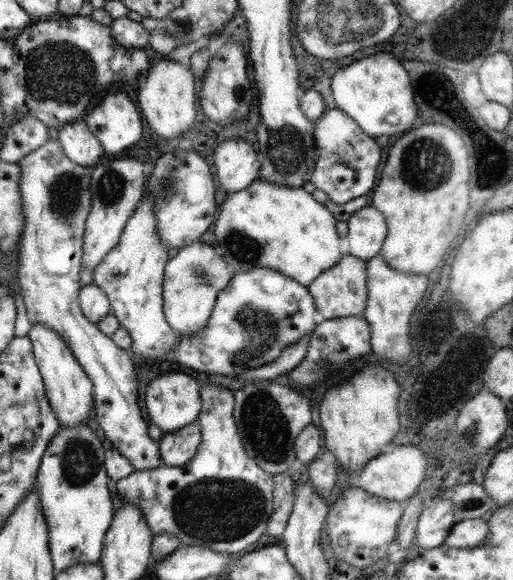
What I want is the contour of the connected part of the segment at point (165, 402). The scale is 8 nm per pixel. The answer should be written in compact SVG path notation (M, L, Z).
M167 372L155 377L146 387L146 395L144 395L146 412L143 415L146 421L156 425L162 434L176 431L197 421L201 401L198 383L192 377L194 377L194 373Z

